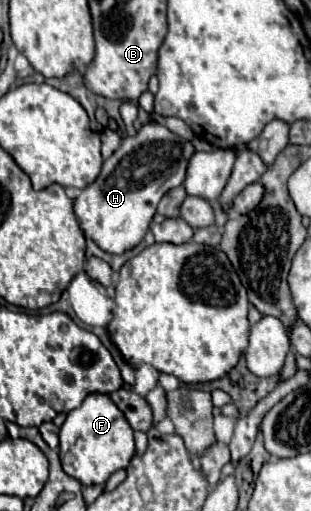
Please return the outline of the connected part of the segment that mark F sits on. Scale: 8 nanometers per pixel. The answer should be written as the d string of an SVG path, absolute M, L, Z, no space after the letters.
M88 395L78 409L68 413L60 427L62 469L86 487L104 485L112 473L128 467L134 453L132 427L108 395Z

